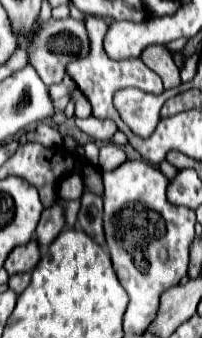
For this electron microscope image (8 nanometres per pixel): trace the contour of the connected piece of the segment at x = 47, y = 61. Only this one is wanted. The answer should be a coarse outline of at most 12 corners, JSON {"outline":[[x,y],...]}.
{"outline":[[47,20],[29,44],[41,80],[62,82],[65,66],[85,58],[83,20]]}

